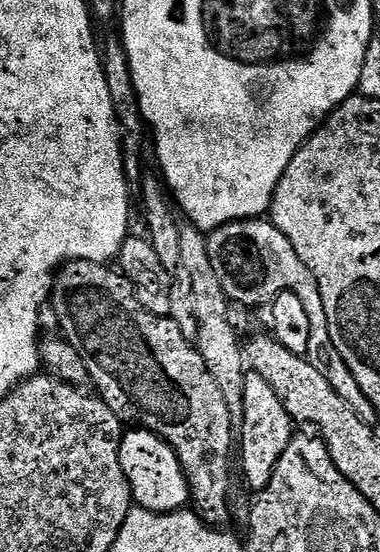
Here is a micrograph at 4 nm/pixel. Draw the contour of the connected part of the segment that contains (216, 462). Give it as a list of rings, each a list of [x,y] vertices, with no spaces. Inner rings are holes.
[[[67,262],[58,271],[52,291],[52,310],[54,306],[54,314],[58,317],[58,326],[62,329],[59,330],[61,337],[70,342],[72,348],[76,348],[76,352],[80,352],[80,356],[84,356],[84,364],[90,373],[89,381],[98,385],[97,393],[108,404],[108,408],[112,408],[112,412],[116,412],[116,416],[124,424],[129,424],[134,428],[141,427],[143,430],[160,436],[176,452],[190,485],[190,502],[198,517],[211,528],[225,527],[227,525],[225,522],[229,523],[232,518],[232,489],[230,490],[230,425],[232,425],[232,419],[228,404],[224,400],[224,392],[220,392],[220,384],[216,384],[212,372],[208,372],[208,364],[204,364],[202,353],[198,351],[197,345],[184,338],[173,319],[169,316],[161,318],[144,310],[135,295],[133,284],[117,269],[114,269],[115,271],[110,269],[114,268],[101,262]]]

